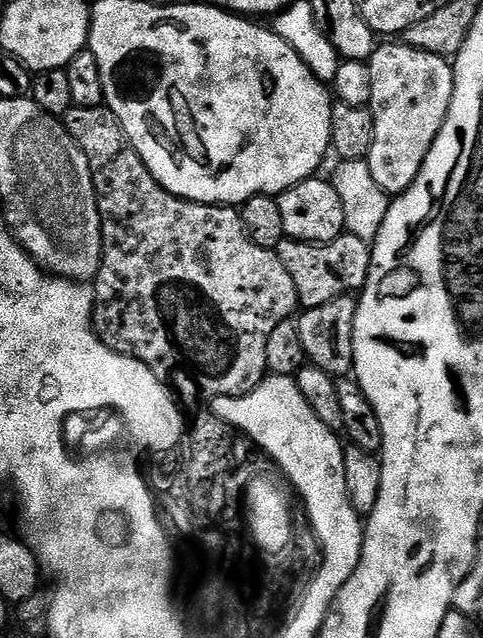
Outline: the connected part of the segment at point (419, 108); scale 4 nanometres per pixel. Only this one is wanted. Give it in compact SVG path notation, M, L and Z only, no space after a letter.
M402 44L376 45L371 53L369 65L373 76L373 96L369 107L373 116L373 148L369 148L365 161L369 172L373 172L373 180L377 180L377 185L387 195L398 196L408 190L413 180L417 180L425 164L425 156L429 156L429 148L433 148L433 140L437 140L445 124L449 104L453 100L455 72L448 59Z

